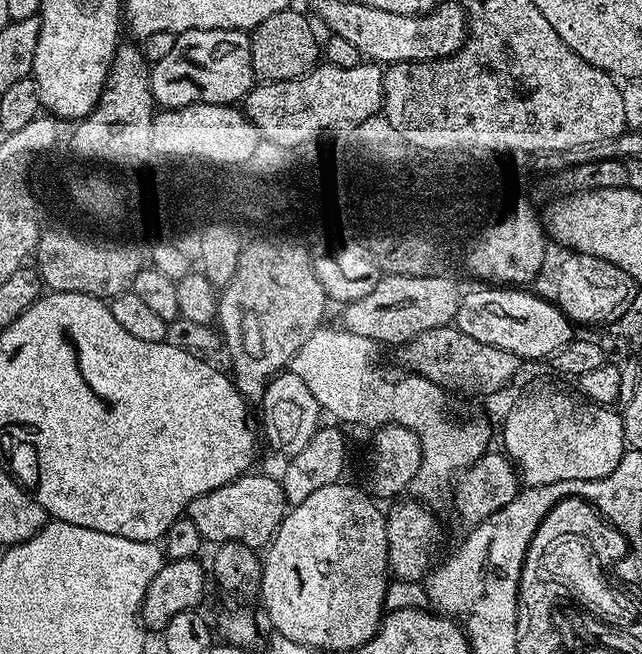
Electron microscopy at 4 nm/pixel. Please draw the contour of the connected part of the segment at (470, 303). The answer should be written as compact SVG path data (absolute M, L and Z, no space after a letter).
M476 286L473 292L465 291L460 297L454 327L474 342L510 350L523 361L555 357L557 352L574 339L574 325L562 309L537 296L535 291L521 290L516 286Z

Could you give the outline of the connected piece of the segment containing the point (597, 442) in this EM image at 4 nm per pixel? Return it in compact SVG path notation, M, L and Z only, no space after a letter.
M540 388L537 392L522 393L509 406L508 417L504 420L502 448L527 487L537 488L559 480L601 480L624 457L626 441L623 415L615 407L594 404L583 395L575 395L559 392L556 388Z

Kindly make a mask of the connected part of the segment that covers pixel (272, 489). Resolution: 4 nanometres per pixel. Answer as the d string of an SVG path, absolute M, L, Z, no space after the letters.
M247 472L243 476L208 491L188 504L186 519L194 522L198 534L213 545L226 541L240 541L252 549L265 547L288 509L284 488L279 479Z

